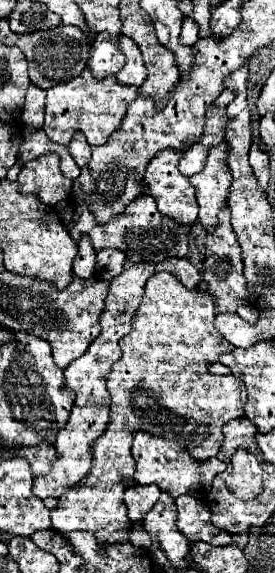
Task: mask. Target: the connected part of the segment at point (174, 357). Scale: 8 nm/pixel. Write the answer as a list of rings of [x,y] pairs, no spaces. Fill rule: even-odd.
[[[170,272],[150,276],[144,288],[142,304],[138,306],[138,312],[134,316],[132,330],[120,340],[122,358],[112,366],[108,374],[106,386],[112,398],[110,422],[106,426],[106,432],[90,446],[92,470],[82,482],[74,484],[74,488],[66,488],[66,492],[58,498],[58,506],[50,510],[54,530],[62,534],[76,530],[92,532],[102,548],[129,541],[133,523],[128,518],[126,504],[122,500],[122,494],[126,490],[122,482],[126,478],[132,478],[134,474],[134,458],[130,448],[136,430],[150,432],[152,436],[162,436],[166,440],[176,440],[184,444],[190,456],[196,460],[208,460],[218,454],[224,440],[222,426],[234,418],[244,416],[242,408],[246,404],[246,386],[236,376],[214,376],[206,372],[206,364],[218,360],[220,354],[234,348],[224,336],[218,336],[218,330],[214,328],[214,316],[214,300],[208,292],[188,290],[176,276],[170,276]]]

